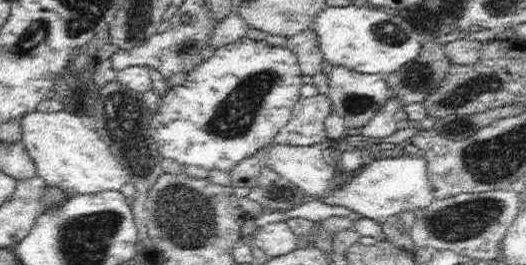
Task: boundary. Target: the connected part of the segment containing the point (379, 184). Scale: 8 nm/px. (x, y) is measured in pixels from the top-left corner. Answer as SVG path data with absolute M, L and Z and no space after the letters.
M404 153L394 159L376 157L372 163L361 168L358 175L338 186L330 195L320 197L320 201L347 207L376 221L385 221L391 215L400 215L406 210L426 209L435 200L427 179L426 164L426 159L420 154L411 156Z

